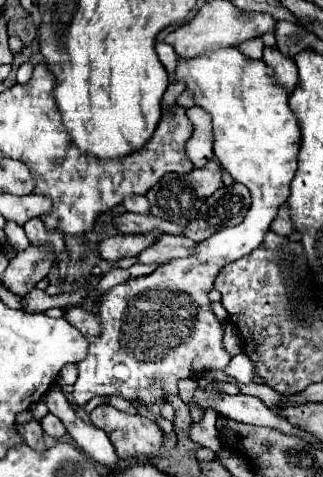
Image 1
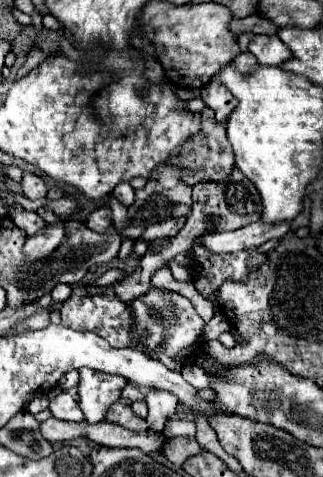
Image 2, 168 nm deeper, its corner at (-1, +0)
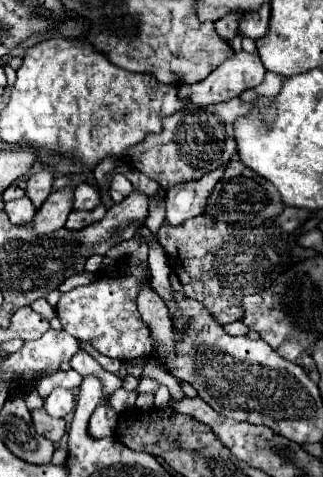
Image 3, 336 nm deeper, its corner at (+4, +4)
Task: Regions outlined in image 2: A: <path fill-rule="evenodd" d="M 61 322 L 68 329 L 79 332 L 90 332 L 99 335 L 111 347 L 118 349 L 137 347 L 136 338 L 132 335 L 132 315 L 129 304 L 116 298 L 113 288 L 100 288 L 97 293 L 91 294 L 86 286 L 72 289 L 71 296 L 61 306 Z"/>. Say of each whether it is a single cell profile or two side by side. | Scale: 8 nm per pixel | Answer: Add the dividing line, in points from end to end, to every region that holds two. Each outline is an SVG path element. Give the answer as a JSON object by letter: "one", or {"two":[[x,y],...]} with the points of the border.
{"A":"one"}

